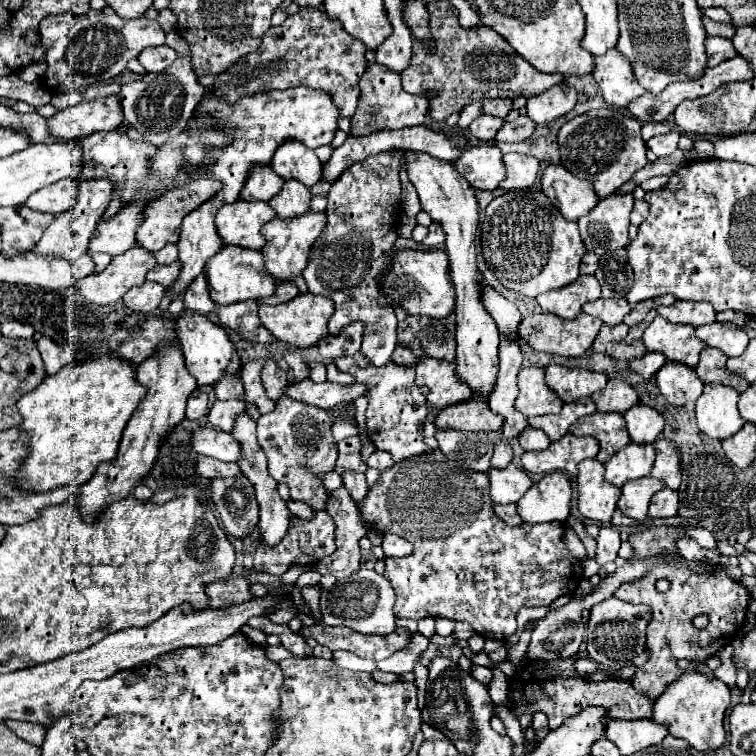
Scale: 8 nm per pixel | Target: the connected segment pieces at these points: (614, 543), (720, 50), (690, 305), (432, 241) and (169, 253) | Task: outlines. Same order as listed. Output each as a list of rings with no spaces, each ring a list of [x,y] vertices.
[[[601,526],[599,528],[599,536],[597,536],[597,558],[599,564],[605,562],[613,562],[617,558],[621,540],[619,540],[619,532],[611,526]]]
[[[707,36],[705,38],[705,48],[707,48],[707,56],[709,56],[709,66],[717,66],[723,60],[735,58],[737,50],[733,46],[731,40],[727,38],[719,38],[719,36]]]
[[[677,300],[671,306],[661,306],[657,310],[663,318],[675,324],[691,324],[691,326],[703,326],[715,322],[715,310],[709,302],[681,302]]]
[[[431,224],[429,226],[429,234],[423,240],[423,246],[425,248],[435,248],[435,246],[441,246],[443,242],[445,242],[445,232],[443,232],[441,224]]]
[[[167,244],[167,248],[161,248],[159,252],[155,252],[155,258],[157,258],[157,264],[173,264],[177,262],[177,246],[175,244]]]

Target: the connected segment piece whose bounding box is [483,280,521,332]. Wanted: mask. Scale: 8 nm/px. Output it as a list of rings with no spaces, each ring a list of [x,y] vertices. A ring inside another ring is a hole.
[[[483,280],[483,294],[485,294],[483,296],[485,308],[495,318],[497,328],[501,332],[505,332],[505,330],[517,332],[517,326],[519,326],[519,320],[521,320],[521,314],[519,314],[517,306],[513,302],[509,302],[507,298],[503,298],[501,294],[497,294],[485,280]]]

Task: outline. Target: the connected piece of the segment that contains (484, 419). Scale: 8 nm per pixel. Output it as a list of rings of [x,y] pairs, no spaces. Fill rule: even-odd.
[[[473,396],[465,402],[453,404],[451,408],[443,408],[435,418],[437,428],[455,428],[463,432],[481,430],[481,432],[499,432],[503,426],[503,416],[491,412],[487,404],[487,396]]]

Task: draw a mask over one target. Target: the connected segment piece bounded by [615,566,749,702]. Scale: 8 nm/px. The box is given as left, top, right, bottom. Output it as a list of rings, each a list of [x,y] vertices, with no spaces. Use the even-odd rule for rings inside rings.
[[[657,566],[645,578],[621,586],[615,596],[619,600],[627,600],[629,604],[647,604],[653,610],[651,622],[647,626],[647,648],[651,648],[651,658],[641,666],[633,678],[633,688],[649,696],[649,700],[657,700],[667,684],[675,680],[683,670],[677,668],[679,658],[691,658],[705,662],[709,656],[717,652],[719,646],[735,638],[735,634],[743,628],[745,612],[749,604],[749,590],[731,580],[725,570],[719,566],[713,576],[697,576],[685,568]],[[659,578],[669,578],[671,588],[665,594],[659,594],[655,582]],[[699,614],[709,614],[709,624],[705,628],[695,628],[693,618]]]

